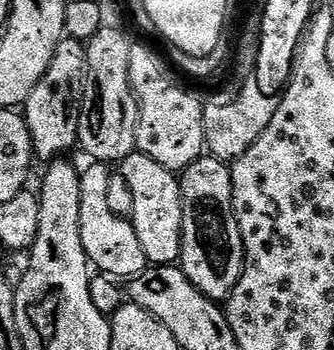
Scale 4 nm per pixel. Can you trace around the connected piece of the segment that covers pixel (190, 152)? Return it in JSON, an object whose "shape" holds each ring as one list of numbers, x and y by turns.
{"shape":[[138,44,131,45,128,52,128,80,130,81,130,90,134,93,134,99,138,102,136,150,137,153,144,156,152,156,152,160,156,160,156,164,164,164,164,168,181,172,188,169,197,158,203,157,206,150,204,120,202,119,204,102,203,99,198,99,185,86,187,83,180,77,179,71,175,70,159,51,158,54,152,47,138,46]]}

